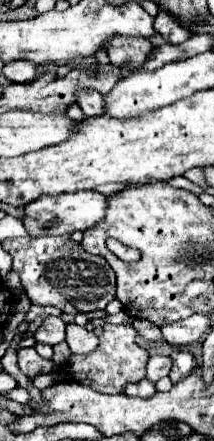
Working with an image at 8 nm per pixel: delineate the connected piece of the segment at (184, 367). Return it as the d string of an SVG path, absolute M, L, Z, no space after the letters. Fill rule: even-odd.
M173 352L171 358L173 358L173 368L171 368L169 378L171 378L173 384L177 384L179 380L187 378L193 372L195 360L193 360L193 356L189 352ZM185 358L189 358L189 360L185 360Z

